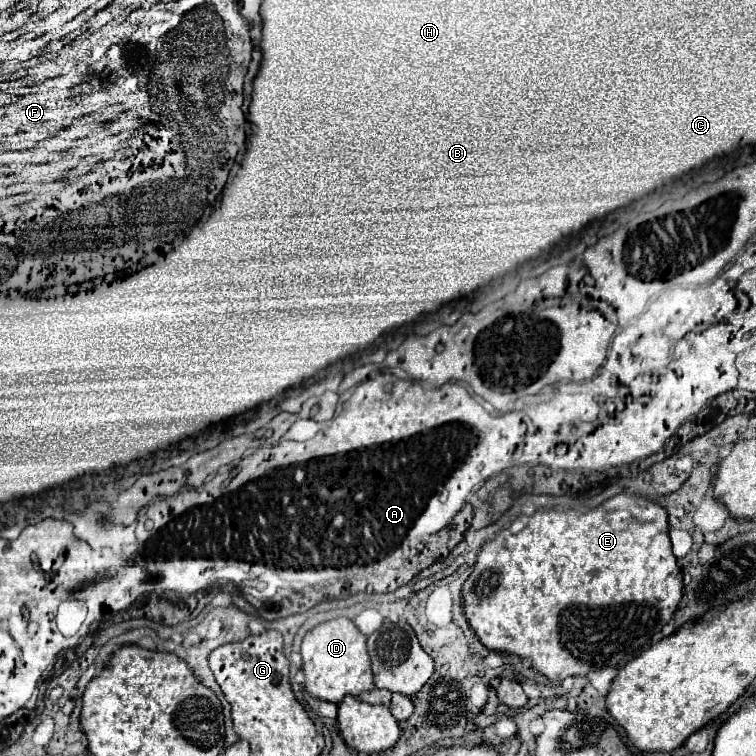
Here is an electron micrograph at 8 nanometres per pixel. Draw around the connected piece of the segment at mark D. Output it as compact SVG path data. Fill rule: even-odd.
M339 617L313 627L301 643L301 657L303 657L303 673L305 673L305 691L319 699L341 703L345 695L359 697L363 691L371 691L375 687L371 661L365 649L367 637L355 627L353 621Z

